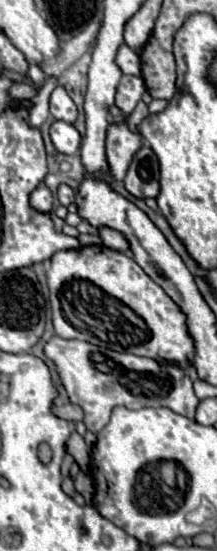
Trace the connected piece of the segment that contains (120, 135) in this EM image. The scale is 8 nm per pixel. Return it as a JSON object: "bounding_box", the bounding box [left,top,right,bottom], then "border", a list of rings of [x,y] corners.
{"bounding_box":[107,120,143,180],"border":[[[127,120],[123,122],[111,122],[107,128],[107,160],[109,160],[109,170],[111,176],[115,180],[123,180],[127,166],[133,158],[133,154],[137,152],[137,148],[141,148],[143,140],[139,134],[135,134],[133,130],[129,130]]]}

